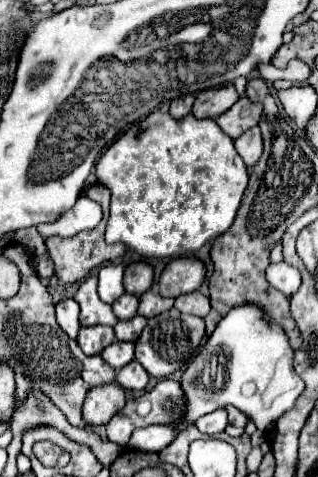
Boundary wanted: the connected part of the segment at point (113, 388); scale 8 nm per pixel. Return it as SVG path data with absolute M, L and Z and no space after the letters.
M117 382L95 386L85 396L83 418L91 426L107 424L109 418L115 416L123 408L125 402L127 402L127 394Z

